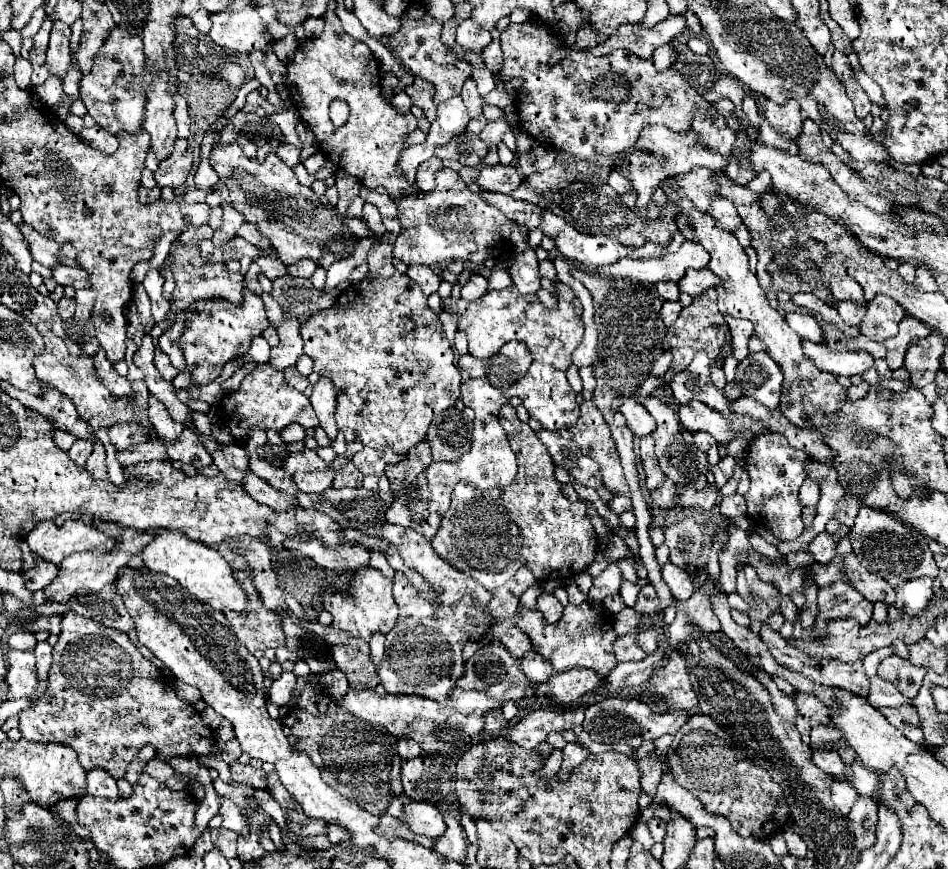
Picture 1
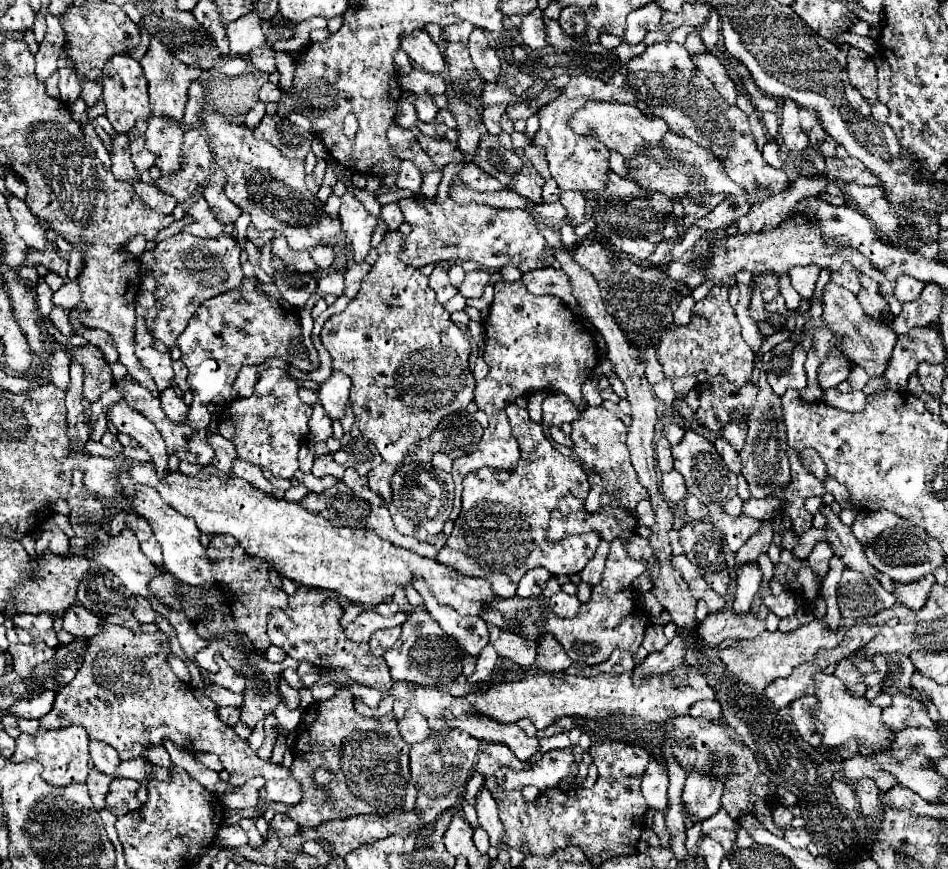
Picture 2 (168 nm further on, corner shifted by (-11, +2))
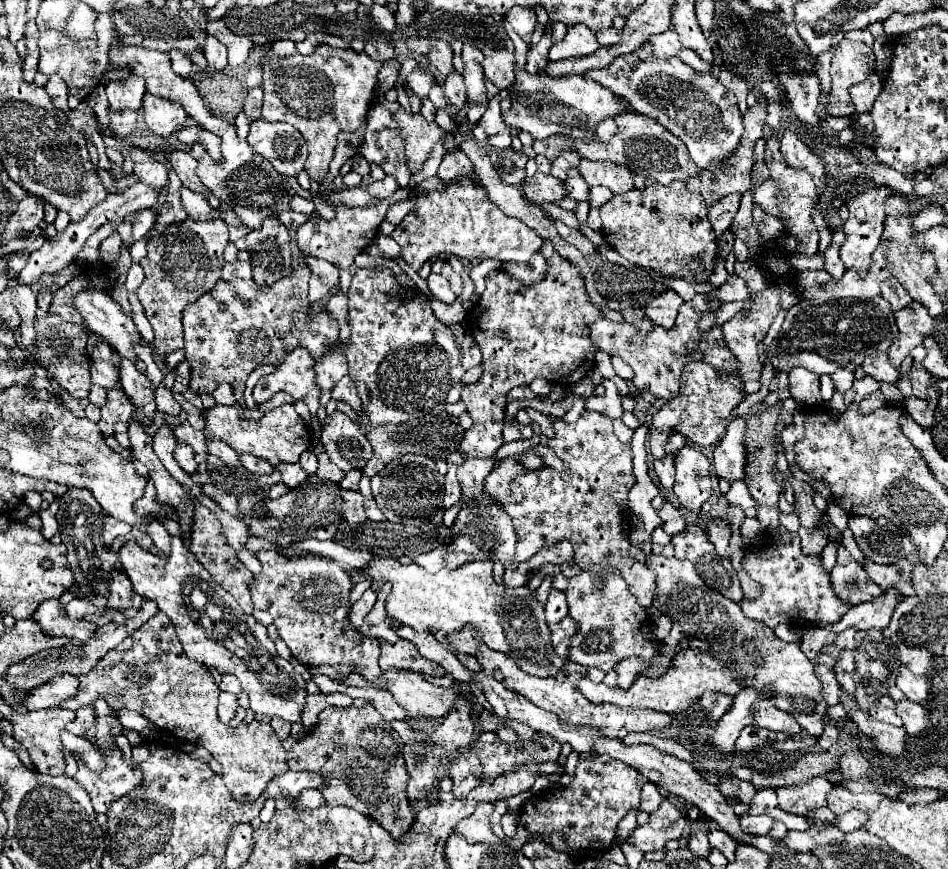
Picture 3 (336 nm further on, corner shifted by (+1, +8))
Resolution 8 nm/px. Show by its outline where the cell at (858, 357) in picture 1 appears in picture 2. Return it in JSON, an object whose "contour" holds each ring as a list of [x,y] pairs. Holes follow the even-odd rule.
{"contour":[[[840,351],[830,353],[830,357],[818,367],[818,385],[822,389],[838,387],[850,375],[850,365],[840,357]]]}

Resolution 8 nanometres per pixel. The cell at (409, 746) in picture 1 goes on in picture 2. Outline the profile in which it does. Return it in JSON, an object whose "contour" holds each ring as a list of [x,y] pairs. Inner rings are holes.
{"contour":[[[410,707],[404,713],[404,717],[398,721],[398,727],[400,727],[400,735],[404,737],[406,743],[420,743],[422,739],[428,739],[432,733],[426,717],[414,707]]]}

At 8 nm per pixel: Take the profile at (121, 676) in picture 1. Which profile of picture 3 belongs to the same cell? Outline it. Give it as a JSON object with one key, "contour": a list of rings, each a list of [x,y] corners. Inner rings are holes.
{"contour":[[[160,611],[134,631],[134,645],[128,651],[108,651],[88,675],[78,679],[78,693],[62,701],[64,709],[78,711],[82,705],[94,705],[102,697],[114,713],[120,709],[138,711],[160,731],[206,747],[224,767],[224,785],[240,803],[254,801],[268,781],[288,769],[284,763],[286,751],[270,725],[252,721],[234,729],[218,719],[218,685],[204,665],[184,655],[174,625]]]}

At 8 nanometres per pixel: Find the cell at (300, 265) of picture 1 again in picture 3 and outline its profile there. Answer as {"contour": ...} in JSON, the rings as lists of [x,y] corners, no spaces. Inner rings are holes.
{"contour":[[[400,187],[392,197],[388,199],[382,199],[378,205],[372,205],[372,207],[348,207],[348,205],[338,205],[336,207],[336,215],[338,217],[344,217],[342,221],[334,219],[334,221],[326,221],[326,219],[314,219],[310,217],[298,231],[296,231],[296,241],[298,241],[298,247],[302,249],[302,253],[306,255],[312,255],[312,257],[318,257],[318,259],[324,259],[324,261],[330,261],[334,265],[350,265],[352,263],[352,257],[360,251],[360,245],[362,245],[362,251],[364,247],[374,241],[378,229],[380,229],[380,223],[384,221],[384,215],[388,211],[388,207],[396,201],[404,201],[410,193],[410,187]]]}

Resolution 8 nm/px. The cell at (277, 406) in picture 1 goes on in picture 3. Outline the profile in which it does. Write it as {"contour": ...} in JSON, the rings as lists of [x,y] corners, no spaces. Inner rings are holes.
{"contour":[[[214,405],[212,409],[206,411],[206,427],[204,427],[206,439],[218,439],[230,445],[236,453],[250,453],[266,459],[272,467],[278,463],[292,463],[300,457],[302,451],[310,449],[310,433],[306,427],[306,421],[294,411],[292,405],[280,405],[258,421],[248,421],[240,419],[236,405]],[[290,447],[290,451],[286,451]]]}

